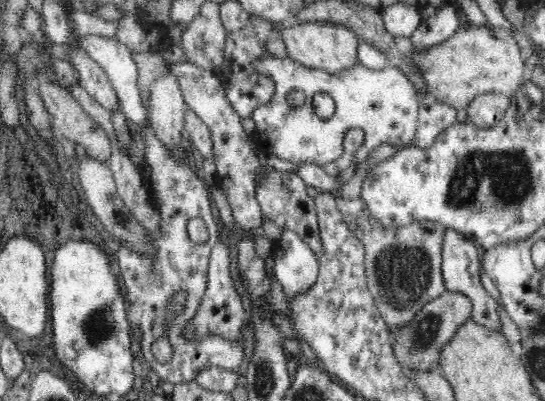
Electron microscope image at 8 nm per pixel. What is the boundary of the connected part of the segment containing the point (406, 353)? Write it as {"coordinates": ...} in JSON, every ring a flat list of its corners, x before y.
{"coordinates":[[443,292,441,296,426,302,417,314,405,326,389,327,390,344,393,345,393,356,397,357,397,364,413,378,413,373,440,371,440,352,455,336,457,329,464,322,470,320,473,303,465,294]]}

